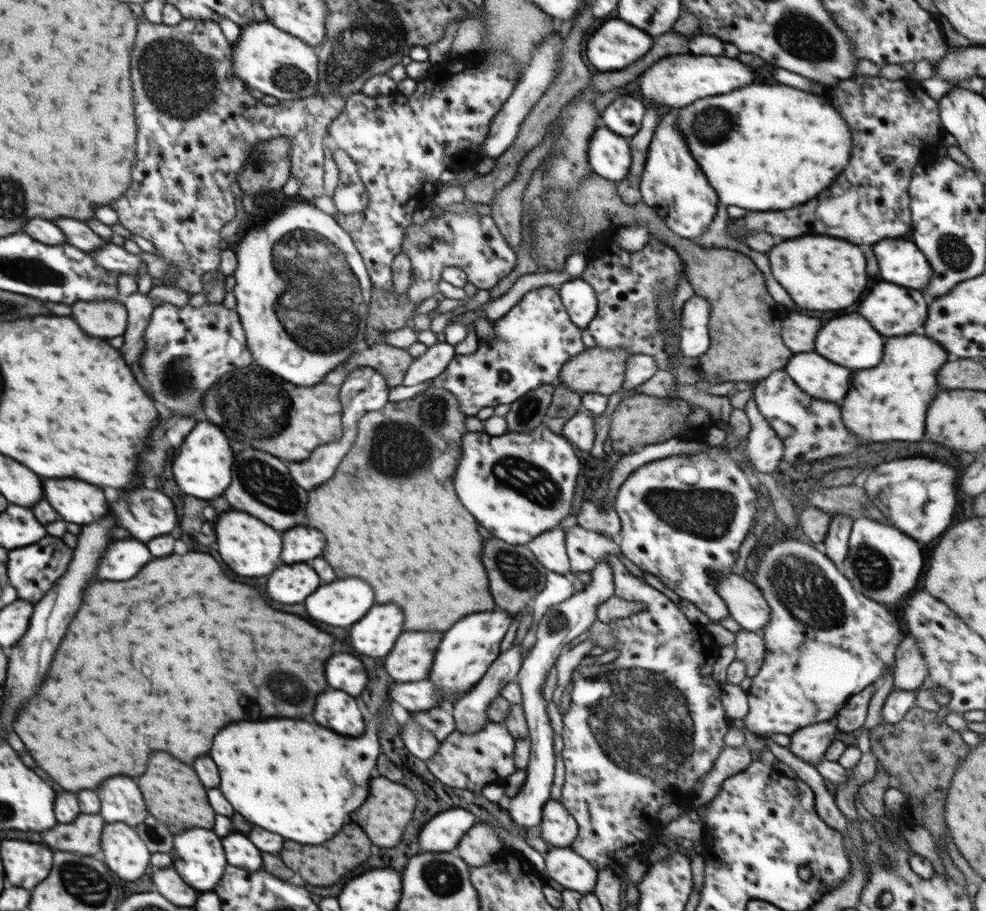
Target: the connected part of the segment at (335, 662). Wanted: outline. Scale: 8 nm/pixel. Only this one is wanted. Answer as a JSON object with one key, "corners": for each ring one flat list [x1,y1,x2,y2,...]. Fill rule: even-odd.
{"corners":[[338,654,326,662,326,680,332,688,358,696,362,694,368,676,358,658,354,658,352,654]]}

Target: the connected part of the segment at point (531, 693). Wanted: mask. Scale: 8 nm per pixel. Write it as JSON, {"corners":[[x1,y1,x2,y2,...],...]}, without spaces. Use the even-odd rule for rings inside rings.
{"corners":[[603,558,592,570,592,581,586,584,581,592,575,592,568,600,548,607,540,617,537,628,536,644,523,660,521,670,517,676,517,683,522,693,522,709,529,728,531,738,531,753,526,782,520,792,510,798,510,807,507,808,512,820,525,828,539,826,542,822,543,806,550,800,550,787,554,779,554,729,546,712,547,702,542,698,542,687,545,685,550,669,557,659,565,652,566,646,578,638,585,630,592,626,597,619,597,608,614,594,614,583,611,566]]}

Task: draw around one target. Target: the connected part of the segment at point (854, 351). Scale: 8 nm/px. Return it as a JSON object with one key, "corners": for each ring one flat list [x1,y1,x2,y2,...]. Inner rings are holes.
{"corners":[[848,314,842,318,834,318,828,324,822,326,820,334,816,336,816,352,824,354,830,362,836,362,846,368,874,368,882,360,882,348,884,338,860,316,860,314]]}

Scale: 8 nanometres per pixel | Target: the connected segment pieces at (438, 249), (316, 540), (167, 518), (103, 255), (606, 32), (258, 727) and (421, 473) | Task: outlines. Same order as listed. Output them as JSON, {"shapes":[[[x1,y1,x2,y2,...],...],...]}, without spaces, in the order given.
{"shapes":[[[467,201,450,203,444,208,442,216,433,216,424,226,418,224,410,226,404,235,402,246,401,253,410,259,411,272,413,272,413,281,407,291,408,301,418,305,435,294,442,271,449,266,461,268,466,273,468,282,472,282,478,289,490,291,504,276,514,270,517,260,516,253,512,251,504,235,499,232,491,216,480,216,472,208,472,202]],[[292,528,284,532,284,550,282,550,282,560,288,564,294,562,308,562,316,556,322,554,326,546,324,534,312,528]],[[136,490,122,494,112,512,118,524,126,528,136,540,148,542,160,534,170,534,178,526,176,508,172,500,158,490]],[[111,242,104,243,99,249,88,253,102,268,120,274,137,273,139,266,144,263,139,255,130,254]],[[614,18,588,38,586,56,599,72,622,70,652,48,652,38,644,30]],[[282,718,266,722,234,722,220,730,214,738,210,758,220,770,220,790,248,822,276,832,286,840,300,844,322,844,330,840,344,824,350,822,350,814,368,798,368,782,376,768,381,753,376,736,376,718,369,722,360,738,346,738,318,724]],[[430,386,412,399,388,401,382,408,368,412,360,418,357,438,348,456,340,462,336,476,326,484,318,486,318,492,342,492,348,494,348,498,360,498,358,502,364,504,396,504,398,510,390,518,406,518,378,520,382,528,388,524,392,532,396,530,396,538,392,538,390,542,386,540,386,544,396,550,382,550,382,556,368,558,364,570,354,570,352,574,372,582,378,604,400,604,406,616,404,630,444,632,466,614,494,610,494,600,488,592,486,570,480,562,482,536,476,530,476,520,468,510,464,510,452,488,452,482,448,480,448,468,452,478,462,456,463,438,468,432,464,425,466,417,460,410,458,399,443,388]]]}

